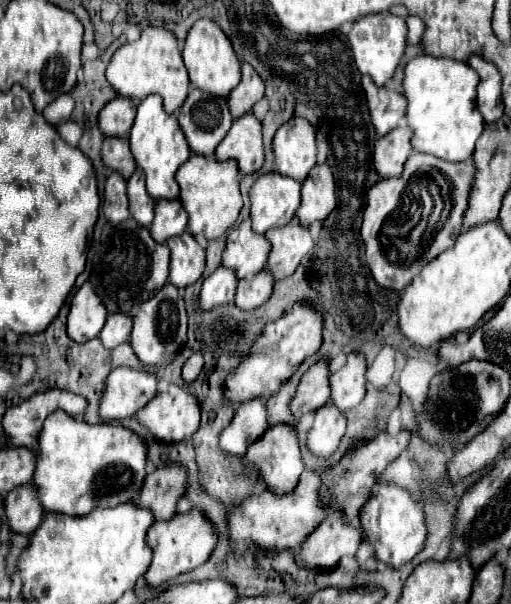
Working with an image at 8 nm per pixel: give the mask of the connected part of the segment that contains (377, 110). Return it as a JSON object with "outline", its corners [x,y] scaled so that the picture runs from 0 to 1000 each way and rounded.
{"outline":[[[706,126],[706,146],[714,152],[726,202],[734,209],[738,225],[753,225],[765,215],[793,209],[793,199],[789,199],[793,166],[781,152],[769,152],[757,146],[734,146],[722,126]]]}

